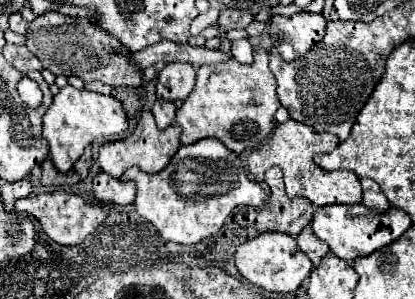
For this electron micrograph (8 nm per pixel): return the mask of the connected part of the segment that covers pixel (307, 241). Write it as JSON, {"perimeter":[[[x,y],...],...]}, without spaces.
{"perimeter":[[[306,227],[306,229],[296,237],[296,241],[298,241],[298,247],[310,257],[310,261],[312,261],[314,265],[318,265],[320,259],[330,251],[328,245],[326,245],[324,241],[320,241],[320,239],[312,233],[310,227]]]}

